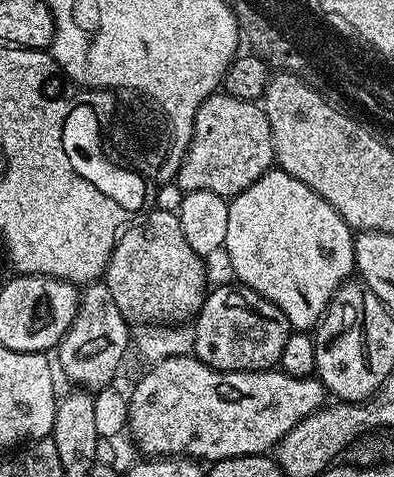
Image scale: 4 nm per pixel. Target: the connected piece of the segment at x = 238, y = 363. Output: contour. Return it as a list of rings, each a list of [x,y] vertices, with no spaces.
[[[244,285],[217,287],[205,296],[205,304],[195,316],[192,354],[200,363],[214,367],[216,371],[267,371],[276,368],[281,361],[283,345],[287,345],[291,328],[287,317],[271,301]]]

